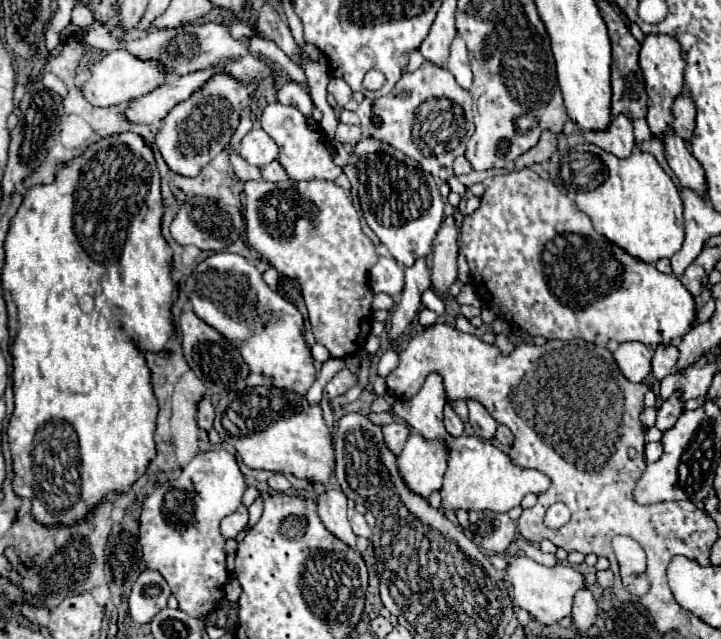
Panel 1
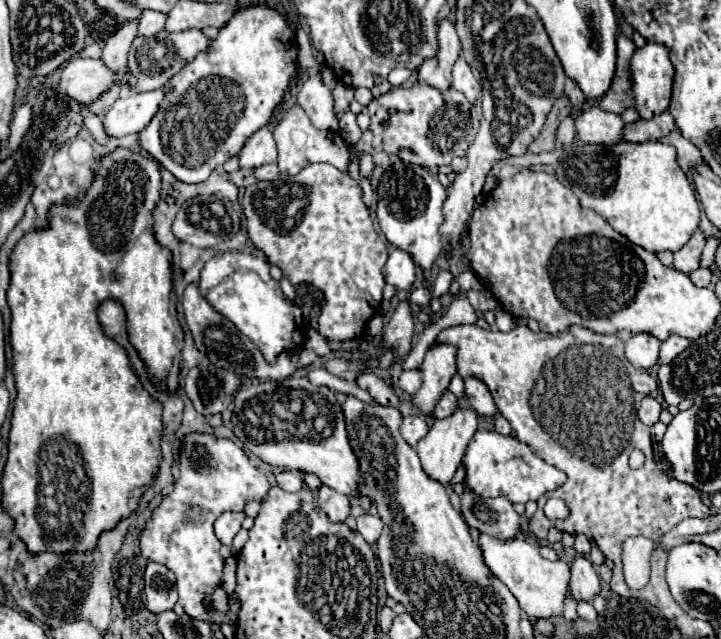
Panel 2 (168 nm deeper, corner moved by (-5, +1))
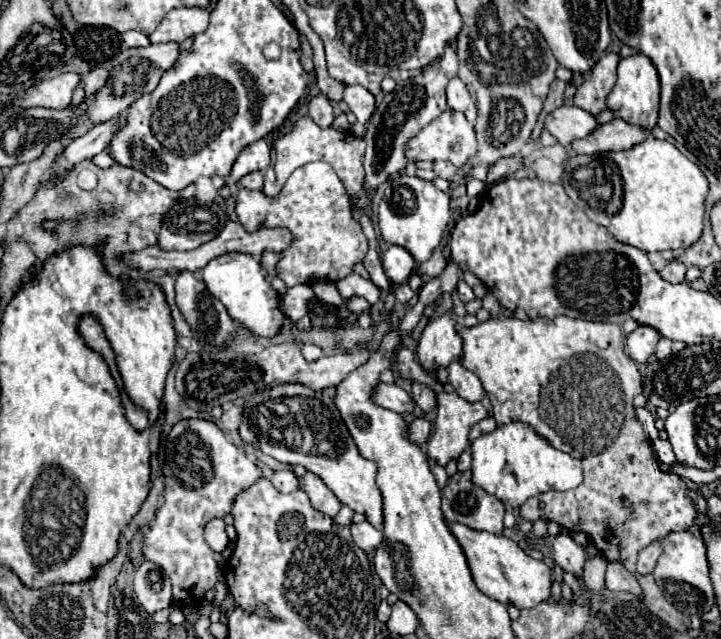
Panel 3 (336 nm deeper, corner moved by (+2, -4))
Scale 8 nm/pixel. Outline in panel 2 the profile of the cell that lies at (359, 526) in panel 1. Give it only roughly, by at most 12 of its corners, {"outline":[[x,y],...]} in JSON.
{"outline":[[370,513],[358,517],[358,533],[374,545],[382,533],[382,519]]}

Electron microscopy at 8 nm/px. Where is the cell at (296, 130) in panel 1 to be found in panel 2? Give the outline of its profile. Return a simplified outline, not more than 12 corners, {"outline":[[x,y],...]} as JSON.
{"outline":[[304,109],[274,129],[282,179],[312,163],[346,173],[350,157],[372,153],[372,131],[356,147],[338,131],[320,131]]}

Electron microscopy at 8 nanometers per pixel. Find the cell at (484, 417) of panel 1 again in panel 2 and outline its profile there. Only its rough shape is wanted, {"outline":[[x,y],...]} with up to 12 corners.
{"outline":[[464,377],[466,399],[480,415],[492,419],[496,405],[484,381]]}

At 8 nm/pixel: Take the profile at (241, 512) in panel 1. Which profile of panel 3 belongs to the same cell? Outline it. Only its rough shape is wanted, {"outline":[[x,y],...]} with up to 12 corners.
{"outline":[[221,518],[207,522],[205,540],[215,552],[229,544]]}

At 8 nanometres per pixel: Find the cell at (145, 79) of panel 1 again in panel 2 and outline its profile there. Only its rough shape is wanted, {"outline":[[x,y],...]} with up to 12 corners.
{"outline":[[76,57],[66,63],[58,93],[78,103],[108,89],[116,79],[100,59]]}

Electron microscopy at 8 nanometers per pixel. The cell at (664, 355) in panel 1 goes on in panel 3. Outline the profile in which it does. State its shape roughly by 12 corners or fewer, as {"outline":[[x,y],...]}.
{"outline":[[661,338],[655,348],[655,358],[667,356],[683,350],[683,342]]}

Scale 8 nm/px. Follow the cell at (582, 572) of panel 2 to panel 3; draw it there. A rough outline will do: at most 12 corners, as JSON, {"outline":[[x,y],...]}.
{"outline":[[569,534],[553,540],[553,558],[581,580],[585,550]]}

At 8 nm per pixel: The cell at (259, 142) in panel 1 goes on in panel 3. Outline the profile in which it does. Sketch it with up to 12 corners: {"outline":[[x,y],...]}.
{"outline":[[265,140],[249,144],[235,160],[225,186],[271,164]]}

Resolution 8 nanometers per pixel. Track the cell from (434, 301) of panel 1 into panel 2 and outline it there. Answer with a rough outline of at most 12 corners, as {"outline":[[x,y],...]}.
{"outline":[[418,287],[410,293],[411,304],[428,306],[430,291]]}

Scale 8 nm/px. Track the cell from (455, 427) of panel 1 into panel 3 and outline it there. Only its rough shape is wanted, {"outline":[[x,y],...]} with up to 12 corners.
{"outline":[[413,384],[415,404],[425,414],[437,406],[433,390]]}

